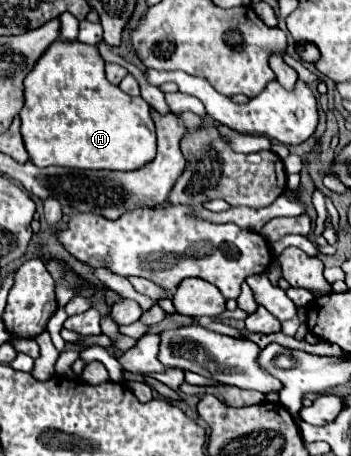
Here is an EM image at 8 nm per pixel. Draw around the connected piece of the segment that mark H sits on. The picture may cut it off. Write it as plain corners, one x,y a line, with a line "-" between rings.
56,40
38,58
24,78
24,108
20,110
22,138
30,162
36,166
64,166
80,170
134,170
156,156
156,132
150,106
142,98
132,98
112,86
104,76
104,60
96,46

